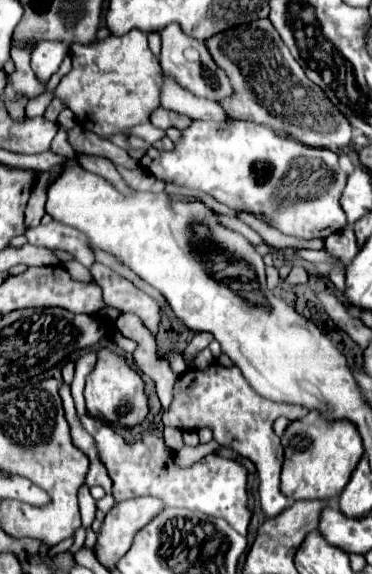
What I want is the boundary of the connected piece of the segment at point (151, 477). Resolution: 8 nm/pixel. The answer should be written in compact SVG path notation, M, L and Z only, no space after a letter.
M88 414L82 416L80 420L96 442L100 462L106 466L114 482L112 496L118 502L128 500L128 498L138 498L138 496L154 496L154 498L160 498L166 506L198 510L212 518L222 518L238 534L246 536L252 512L246 506L248 504L248 470L242 462L232 460L232 458L222 458L218 454L208 454L196 464L188 468L180 468L174 462L172 450L164 444L162 438L154 434L146 434L138 442L130 444L102 420L96 420Z

